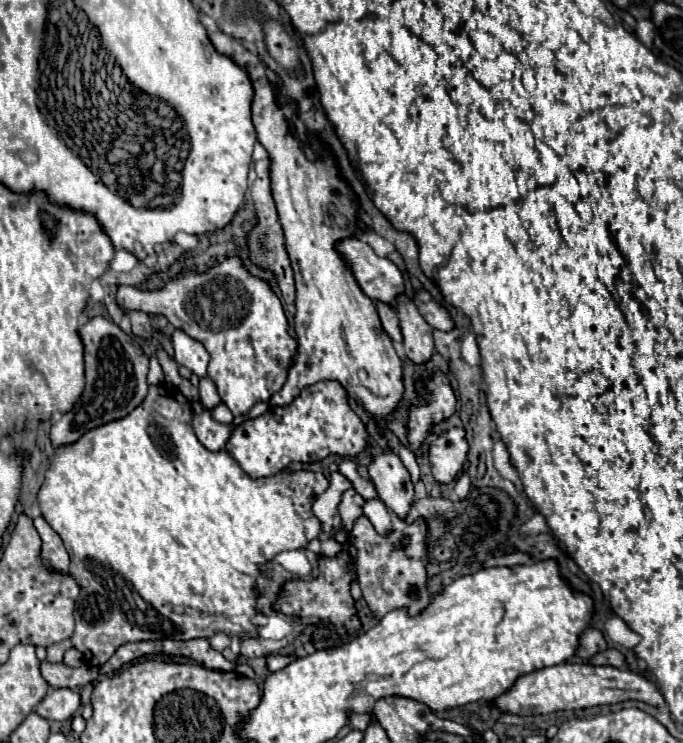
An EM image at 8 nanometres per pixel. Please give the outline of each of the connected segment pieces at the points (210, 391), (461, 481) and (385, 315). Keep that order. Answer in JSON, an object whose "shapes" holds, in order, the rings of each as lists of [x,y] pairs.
{"shapes":[[[[202,378],[202,380],[200,380],[198,392],[200,392],[200,404],[202,404],[206,410],[214,410],[214,408],[220,404],[218,390],[216,390],[216,386],[214,386],[214,382],[212,382],[210,378]]],[[[464,464],[464,472],[462,472],[462,476],[456,480],[456,486],[454,486],[454,492],[456,492],[456,496],[458,496],[460,500],[466,500],[466,496],[468,496],[468,492],[470,492],[470,478],[468,478],[468,474],[466,474],[466,466],[468,466],[468,464]]],[[[376,302],[376,308],[378,308],[378,316],[382,320],[382,328],[386,330],[386,334],[390,336],[392,342],[402,342],[402,332],[400,332],[400,324],[398,324],[398,314],[382,304],[382,302]]]]}

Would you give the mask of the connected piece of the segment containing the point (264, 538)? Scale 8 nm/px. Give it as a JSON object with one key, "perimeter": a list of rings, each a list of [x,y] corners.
{"perimeter":[[[160,384],[150,386],[150,392],[146,400],[132,412],[128,418],[122,418],[120,422],[110,422],[108,426],[100,426],[96,430],[90,430],[76,442],[76,446],[62,446],[60,450],[54,450],[52,466],[46,472],[46,480],[40,488],[38,502],[44,520],[60,534],[68,554],[70,554],[70,574],[76,578],[80,586],[80,596],[76,600],[74,608],[74,620],[76,630],[68,640],[56,642],[46,648],[46,662],[60,664],[62,656],[68,648],[76,648],[84,654],[86,664],[100,668],[106,664],[112,654],[128,642],[142,642],[142,640],[194,640],[194,638],[210,638],[218,632],[226,636],[238,636],[238,638],[258,638],[260,626],[252,624],[252,618],[256,612],[256,580],[262,576],[262,566],[270,564],[280,552],[284,550],[304,550],[310,540],[318,538],[322,532],[322,522],[312,514],[312,498],[326,492],[328,478],[320,472],[296,472],[296,474],[276,474],[268,478],[254,480],[250,478],[240,464],[230,456],[228,450],[210,452],[206,450],[192,430],[192,408],[190,402],[180,394],[178,388],[172,384]]]}

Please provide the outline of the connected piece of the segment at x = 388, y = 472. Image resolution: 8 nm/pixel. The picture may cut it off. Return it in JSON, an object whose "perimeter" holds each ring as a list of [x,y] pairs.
{"perimeter":[[[384,450],[384,454],[374,456],[372,464],[368,466],[368,472],[372,484],[378,490],[378,498],[400,520],[404,520],[416,498],[414,498],[414,484],[402,460],[392,450]]]}

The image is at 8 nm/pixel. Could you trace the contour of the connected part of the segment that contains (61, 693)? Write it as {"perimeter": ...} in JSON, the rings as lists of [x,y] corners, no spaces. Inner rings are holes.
{"perimeter":[[[60,688],[60,690],[52,690],[38,706],[36,706],[36,714],[42,718],[72,718],[74,712],[80,708],[80,696],[76,690],[68,690],[68,688]]]}

